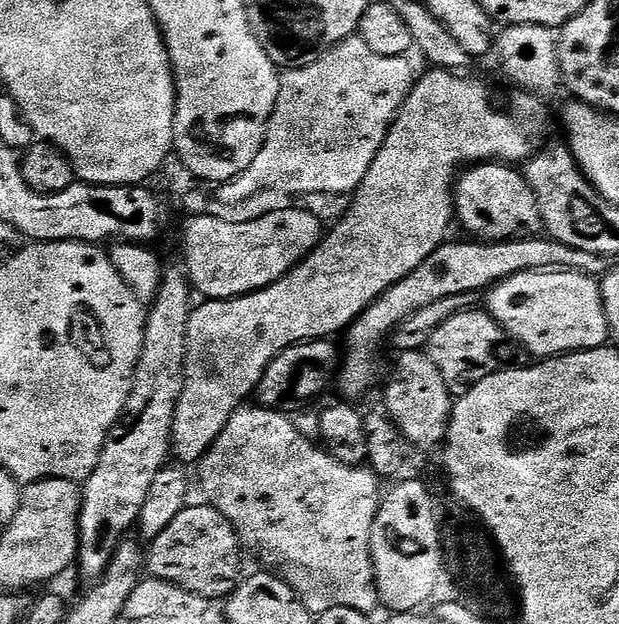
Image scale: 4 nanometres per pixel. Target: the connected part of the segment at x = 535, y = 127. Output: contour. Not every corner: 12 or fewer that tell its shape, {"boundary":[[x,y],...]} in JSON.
{"boundary":[[417,77],[350,209],[278,283],[191,311],[172,426],[201,461],[288,346],[345,333],[455,223],[461,166],[546,112]]}

